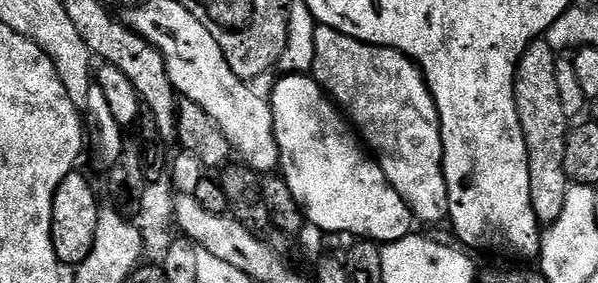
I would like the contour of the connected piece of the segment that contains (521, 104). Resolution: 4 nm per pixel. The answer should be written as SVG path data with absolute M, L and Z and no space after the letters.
M548 39L535 40L522 54L515 74L515 106L519 110L519 122L523 126L523 138L527 146L531 206L537 219L545 226L554 224L559 214L563 214L563 202L571 183L563 170L563 153L567 151L571 120L563 114L563 102L559 99L559 82L555 78L558 59L558 53Z

